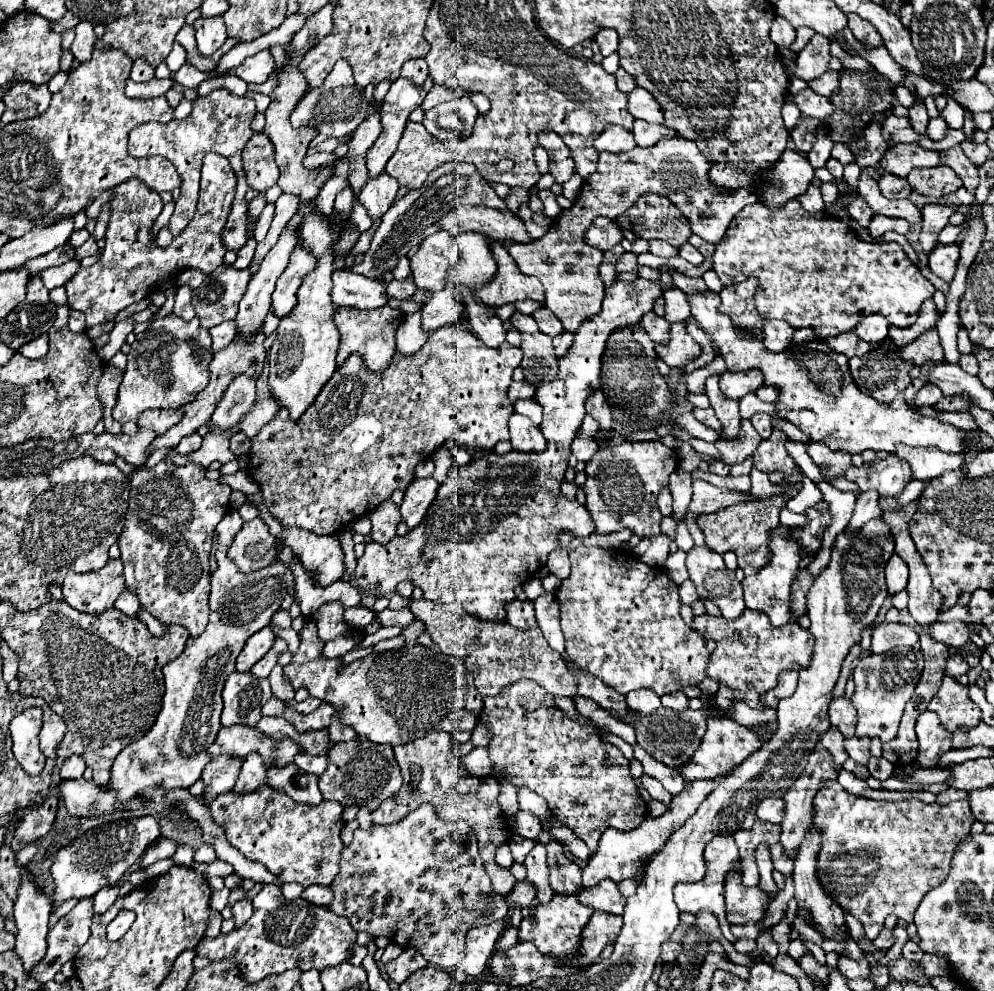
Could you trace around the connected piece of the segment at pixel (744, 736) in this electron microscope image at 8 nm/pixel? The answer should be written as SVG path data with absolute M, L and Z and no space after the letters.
M709 716L707 719L706 736L704 736L704 742L700 744L698 754L694 754L694 758L688 764L684 764L678 772L688 782L692 782L692 780L714 780L718 776L726 776L736 766L740 766L750 754L758 752L772 738L772 734L776 732L776 726L778 726L776 720L766 722L764 724L764 732L760 734L756 730L750 730L750 728L744 728L744 726L736 724L734 720Z

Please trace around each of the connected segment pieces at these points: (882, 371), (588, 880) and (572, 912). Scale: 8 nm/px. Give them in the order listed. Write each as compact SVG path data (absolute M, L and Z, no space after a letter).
M884 346L862 358L850 358L848 366L856 386L878 402L892 402L896 394L910 384L908 372L912 364L904 362L898 352Z
M650 816L636 830L630 830L630 832L606 828L604 834L600 836L598 850L588 858L586 866L582 868L582 888L596 886L604 878L610 878L614 882L632 878L640 866L640 860L646 856L650 856Z
M556 894L548 904L538 904L536 912L526 916L520 924L520 942L532 942L536 948L554 958L572 958L576 956L576 948L580 944L580 934L586 922L590 920L594 910L588 906L582 906L576 896L566 896L566 894Z

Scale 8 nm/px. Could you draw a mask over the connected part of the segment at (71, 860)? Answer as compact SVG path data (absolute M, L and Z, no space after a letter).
M142 816L142 818L132 818L132 820L116 820L104 826L86 830L78 838L74 838L68 846L58 848L58 852L52 858L50 868L54 884L56 884L52 911L55 911L66 900L92 898L100 888L118 884L122 874L130 870L132 864L136 864L136 860L158 836L160 836L160 826L156 818Z

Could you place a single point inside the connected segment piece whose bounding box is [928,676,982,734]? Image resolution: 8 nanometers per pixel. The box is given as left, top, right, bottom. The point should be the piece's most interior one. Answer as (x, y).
(956, 710)

